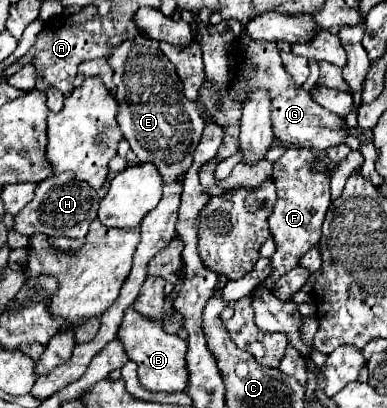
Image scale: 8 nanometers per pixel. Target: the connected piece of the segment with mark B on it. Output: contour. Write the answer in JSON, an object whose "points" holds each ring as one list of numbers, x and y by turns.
{"points":[[129,306,125,310,125,320,121,322,117,338,123,344,125,354,129,356,129,360,133,360,137,364,139,382,141,382,143,388,153,390,153,392,185,390,185,386,187,386,187,370,185,370,187,342,181,340,179,336,169,336,163,330,161,320,159,322,151,322,149,318,143,318,141,314,137,314]]}

